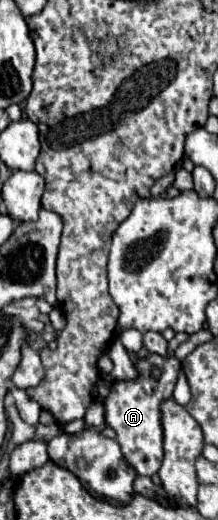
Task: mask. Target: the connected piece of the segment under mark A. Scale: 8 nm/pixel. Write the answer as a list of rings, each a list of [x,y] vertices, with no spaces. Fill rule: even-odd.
[[[156,353],[148,355],[146,359],[136,361],[138,367],[142,367],[142,371],[146,371],[146,379],[138,379],[138,383],[114,383],[110,395],[104,401],[106,407],[106,423],[116,431],[116,439],[122,447],[124,457],[128,459],[128,463],[136,469],[138,475],[148,475],[152,477],[160,463],[162,463],[162,423],[160,423],[160,401],[172,397],[174,385],[178,381],[178,373],[182,363],[176,357],[160,357]],[[158,365],[162,369],[162,377],[156,381],[150,375],[150,367]]]

